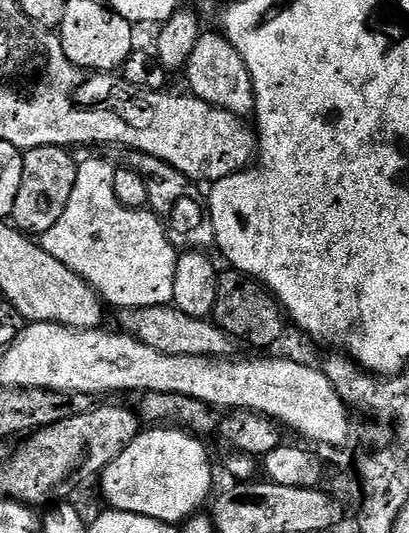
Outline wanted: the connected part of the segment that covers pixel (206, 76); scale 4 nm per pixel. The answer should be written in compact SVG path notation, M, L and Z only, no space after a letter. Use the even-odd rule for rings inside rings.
M200 33L197 44L189 56L185 67L190 93L222 110L228 110L240 116L251 116L255 112L255 89L249 68L245 60L233 48L231 41L222 33Z

